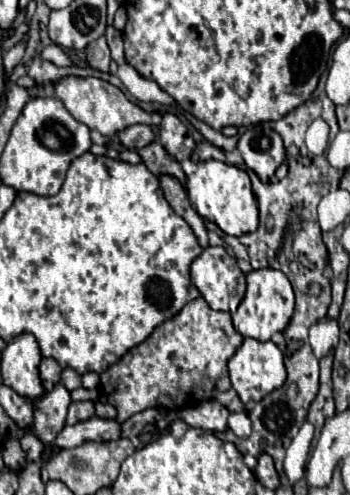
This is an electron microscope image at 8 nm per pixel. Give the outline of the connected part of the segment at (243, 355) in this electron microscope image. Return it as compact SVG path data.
M247 338L229 360L229 374L231 384L243 404L259 402L261 398L265 398L265 394L271 394L285 384L287 372L283 364L283 352L273 342L253 342L253 338Z

